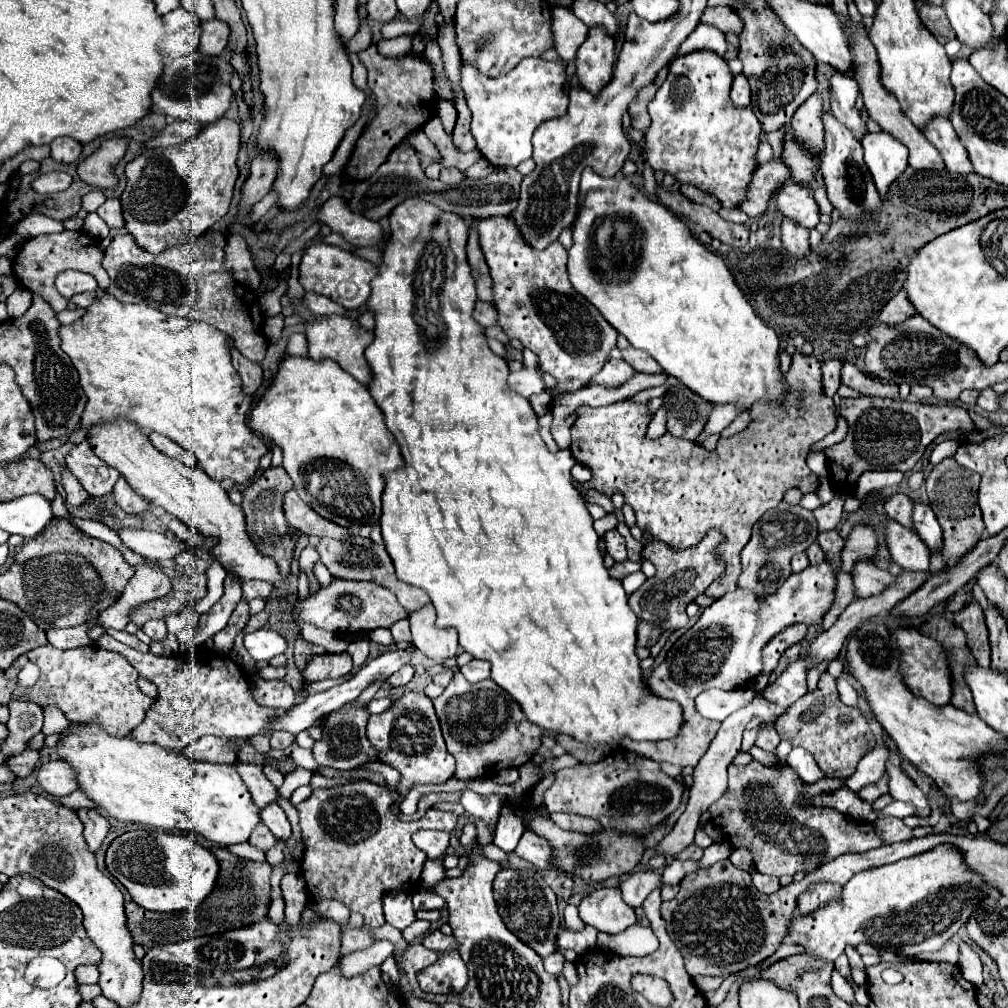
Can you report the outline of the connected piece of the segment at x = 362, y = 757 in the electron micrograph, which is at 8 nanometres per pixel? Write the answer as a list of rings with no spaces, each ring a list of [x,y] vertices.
[[[345,704],[343,708],[331,712],[323,722],[321,740],[317,740],[313,746],[313,758],[317,760],[317,764],[337,768],[337,770],[353,770],[367,762],[375,762],[377,752],[375,748],[371,748],[371,742],[365,736],[369,716],[371,714],[367,706],[355,706],[355,704]]]

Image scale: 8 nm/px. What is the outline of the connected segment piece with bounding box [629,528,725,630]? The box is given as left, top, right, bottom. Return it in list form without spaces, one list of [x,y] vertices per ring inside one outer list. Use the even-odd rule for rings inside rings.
[[[715,528],[709,530],[707,536],[693,548],[687,550],[673,550],[671,546],[667,546],[665,542],[653,540],[643,548],[643,558],[647,558],[649,562],[653,562],[653,566],[657,568],[657,574],[649,580],[643,582],[641,588],[637,588],[631,596],[629,596],[629,606],[635,610],[639,620],[663,626],[663,630],[679,630],[687,624],[687,604],[691,600],[695,600],[695,596],[703,594],[707,590],[707,586],[717,580],[723,570],[723,558],[715,556],[715,548],[725,540],[725,536]]]

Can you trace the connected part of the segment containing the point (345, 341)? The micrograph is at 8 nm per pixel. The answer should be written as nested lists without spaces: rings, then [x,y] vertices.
[[[323,316],[323,318],[315,318],[313,322],[309,322],[305,326],[305,334],[307,334],[307,340],[309,340],[309,356],[313,360],[331,358],[345,372],[355,376],[361,384],[369,386],[371,368],[369,368],[363,352],[373,342],[375,334],[371,330],[365,330],[357,320],[351,320],[351,318],[345,318],[345,316]]]

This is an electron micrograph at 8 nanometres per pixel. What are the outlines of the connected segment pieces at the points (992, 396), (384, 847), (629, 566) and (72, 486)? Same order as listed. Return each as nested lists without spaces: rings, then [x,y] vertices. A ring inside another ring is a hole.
[[[991,388],[981,390],[981,396],[977,400],[977,406],[983,408],[983,410],[987,410],[987,412],[1003,411],[999,406],[999,394],[995,394]]]
[[[355,780],[331,788],[317,788],[311,792],[311,796],[305,802],[297,806],[297,810],[301,818],[303,838],[307,840],[305,856],[301,860],[301,874],[307,882],[309,894],[321,898],[339,898],[351,912],[361,912],[365,924],[371,928],[379,928],[385,924],[383,902],[381,902],[383,894],[387,890],[407,892],[421,878],[427,854],[413,844],[411,836],[421,828],[453,830],[457,826],[457,816],[441,810],[427,810],[427,814],[415,822],[401,822],[393,814],[391,792],[385,786],[373,784],[369,780]]]
[[[625,560],[625,562],[615,562],[611,568],[609,568],[609,574],[615,576],[615,578],[623,578],[631,572],[637,572],[641,570],[641,564],[639,562],[631,562],[631,560]]]
[[[69,468],[61,470],[61,484],[67,492],[67,504],[71,504],[71,506],[81,506],[89,498],[87,490],[79,484],[79,480],[73,476],[73,472],[69,472]]]

